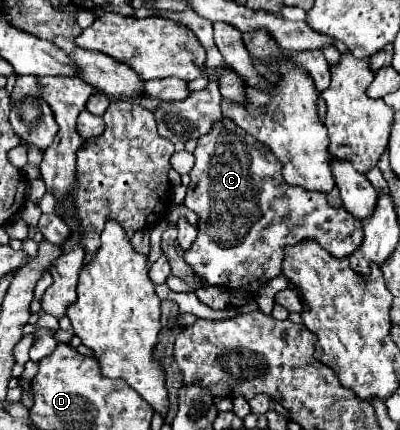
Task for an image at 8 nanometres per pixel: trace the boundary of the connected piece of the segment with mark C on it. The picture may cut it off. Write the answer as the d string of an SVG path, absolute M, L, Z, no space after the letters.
M222 119L220 125L212 129L212 133L198 139L194 157L196 165L190 171L190 185L184 205L192 209L200 221L198 237L184 253L184 261L196 271L196 275L202 277L206 285L226 287L228 291L242 289L256 295L270 279L282 273L286 247L306 239L318 241L336 259L350 257L356 249L360 249L364 239L360 221L356 221L342 207L328 205L326 193L284 185L284 181L280 181L280 161L270 153L270 149L264 149L264 145L244 133L236 123Z

